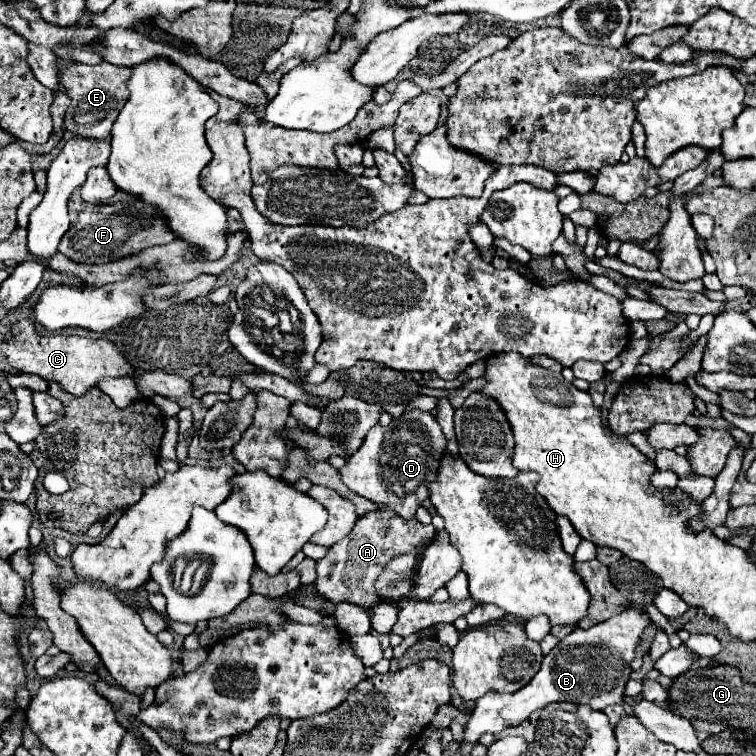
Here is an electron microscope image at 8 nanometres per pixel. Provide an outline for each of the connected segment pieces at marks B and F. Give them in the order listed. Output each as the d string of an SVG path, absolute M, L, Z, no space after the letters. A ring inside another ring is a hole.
M628 608L626 612L620 612L588 630L572 630L550 654L544 656L540 672L524 688L514 694L488 692L476 700L474 710L462 730L460 746L478 744L482 734L500 734L510 726L518 726L534 710L542 710L552 702L588 704L592 710L604 710L606 706L620 702L632 672L630 662L634 658L634 648L648 622L650 618L644 612Z
M118 200L112 204L90 204L86 206L80 216L78 224L72 224L66 238L62 238L58 250L78 264L108 264L110 260L118 260L122 256L132 256L134 252L142 252L150 246L170 244L180 240L176 232L170 232L166 218L158 208L138 200Z

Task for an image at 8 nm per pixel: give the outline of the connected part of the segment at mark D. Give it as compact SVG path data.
M412 408L398 418L392 418L388 426L376 424L364 438L358 452L354 452L346 466L340 470L342 482L376 504L386 504L402 518L412 518L418 506L430 496L428 484L438 478L442 456L446 454L444 432L430 412Z

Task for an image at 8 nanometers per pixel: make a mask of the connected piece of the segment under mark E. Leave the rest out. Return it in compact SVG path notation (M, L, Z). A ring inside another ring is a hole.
M104 62L100 66L72 64L72 66L64 68L60 78L72 98L72 104L64 116L66 130L76 136L82 136L82 138L94 138L94 140L110 138L112 122L116 120L118 112L122 110L122 104L128 98L128 90L126 90L124 82L130 78L130 68L114 66L108 62Z

